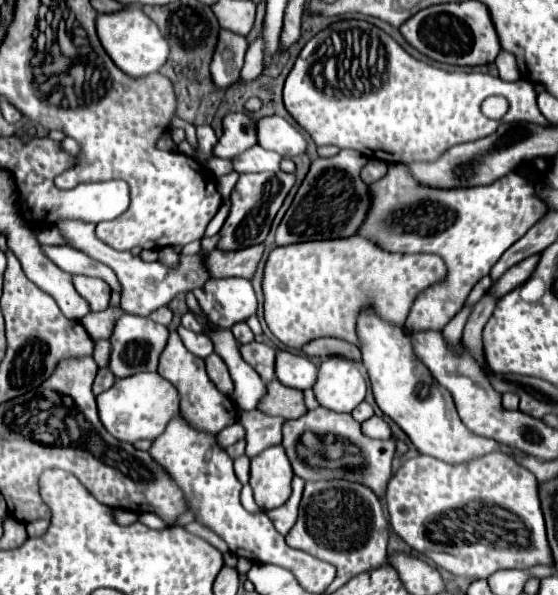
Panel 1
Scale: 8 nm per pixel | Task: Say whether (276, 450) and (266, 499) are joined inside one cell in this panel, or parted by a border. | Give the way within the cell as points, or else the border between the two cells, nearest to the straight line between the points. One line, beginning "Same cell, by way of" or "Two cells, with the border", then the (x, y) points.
Same cell, by way of (280, 475)

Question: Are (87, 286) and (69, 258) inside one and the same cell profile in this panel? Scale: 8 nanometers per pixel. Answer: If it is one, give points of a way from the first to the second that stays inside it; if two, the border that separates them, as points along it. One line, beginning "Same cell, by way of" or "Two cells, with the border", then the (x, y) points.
Two cells, with the border (72, 276), (88, 275), (91, 277), (100, 277), (109, 284), (109, 287), (111, 287), (113, 291)

